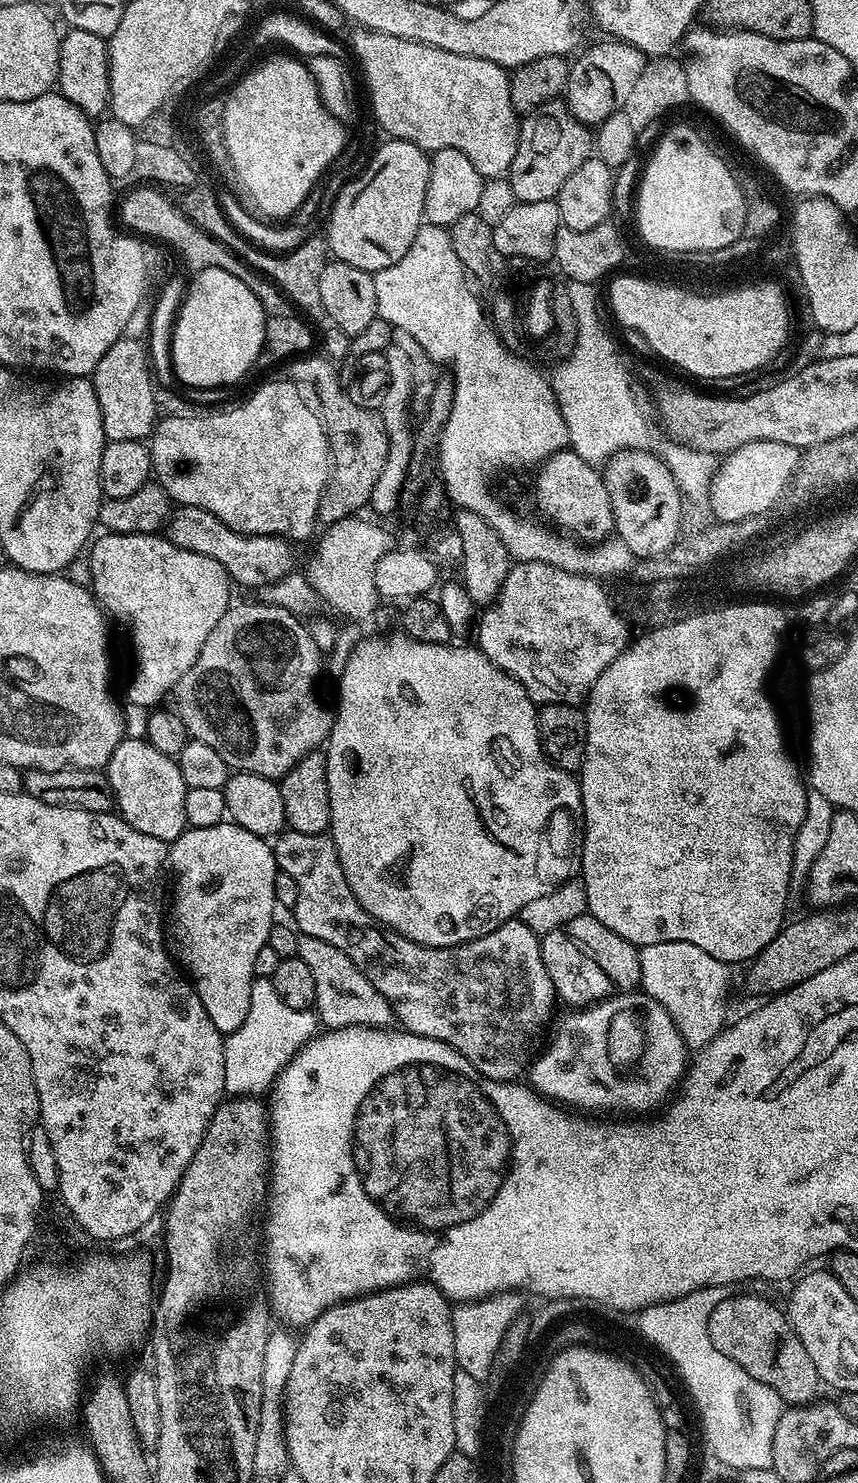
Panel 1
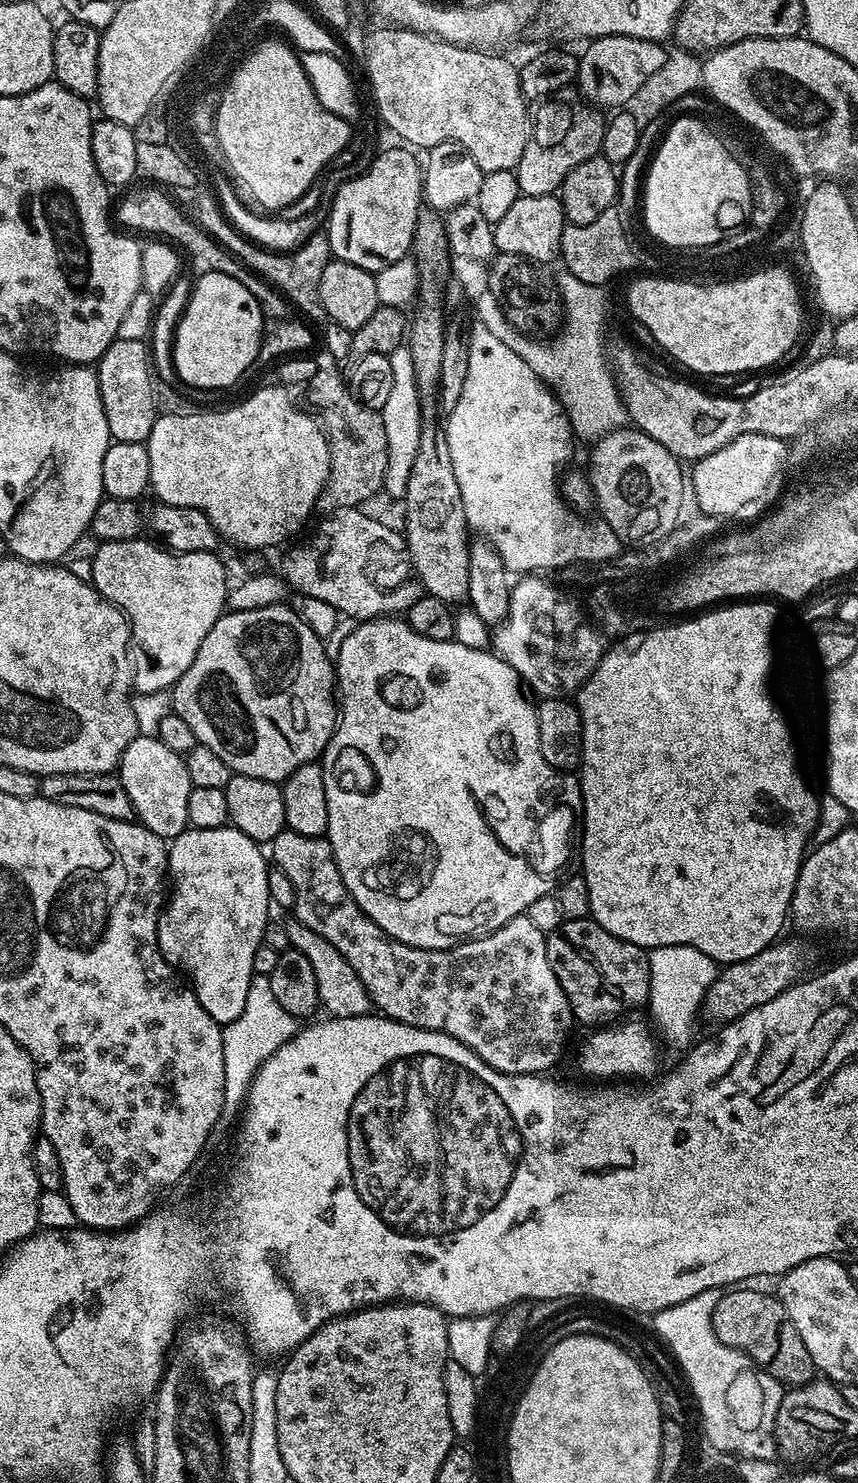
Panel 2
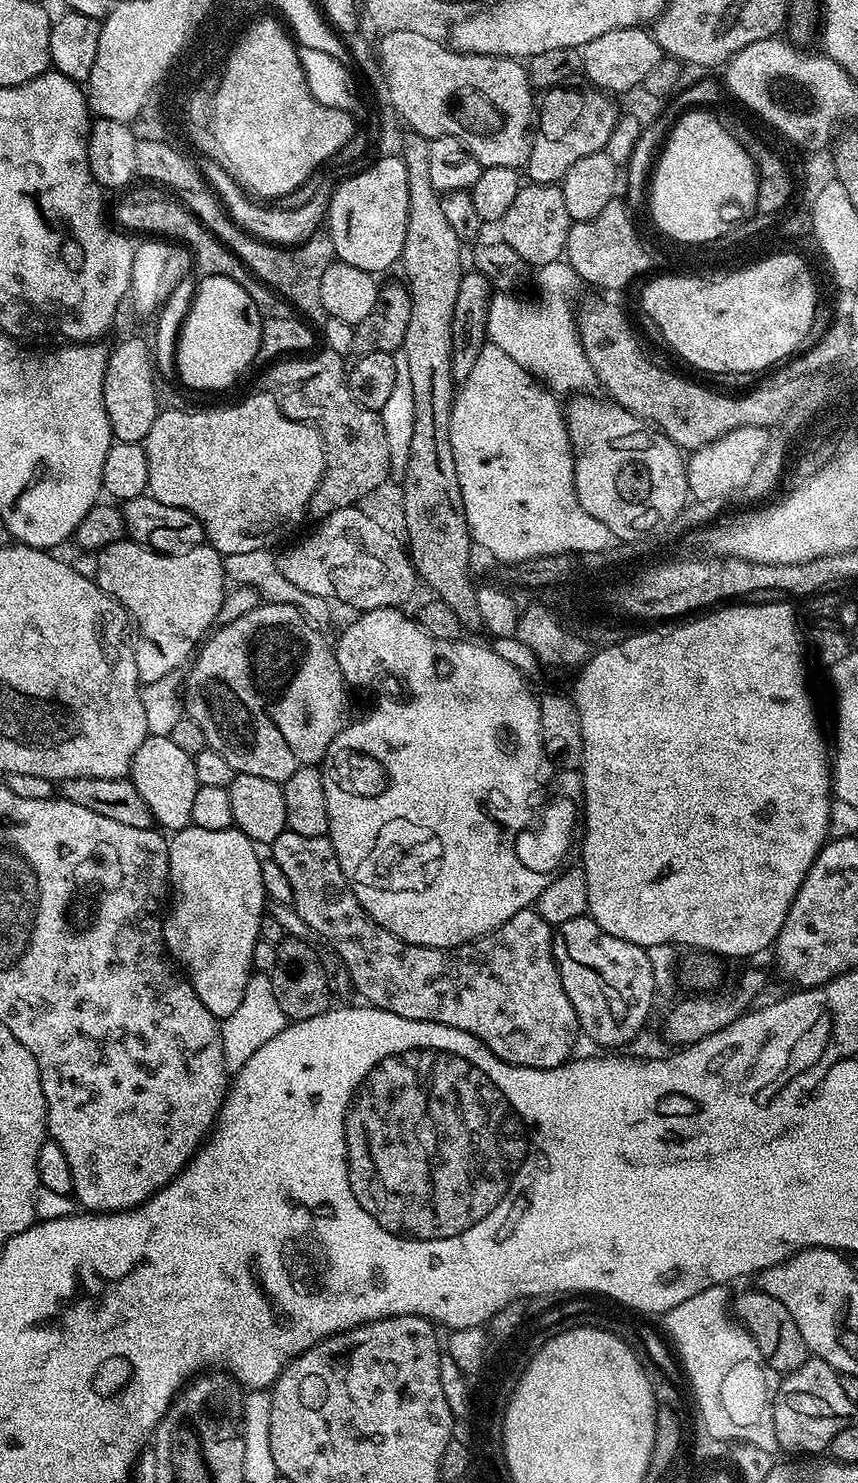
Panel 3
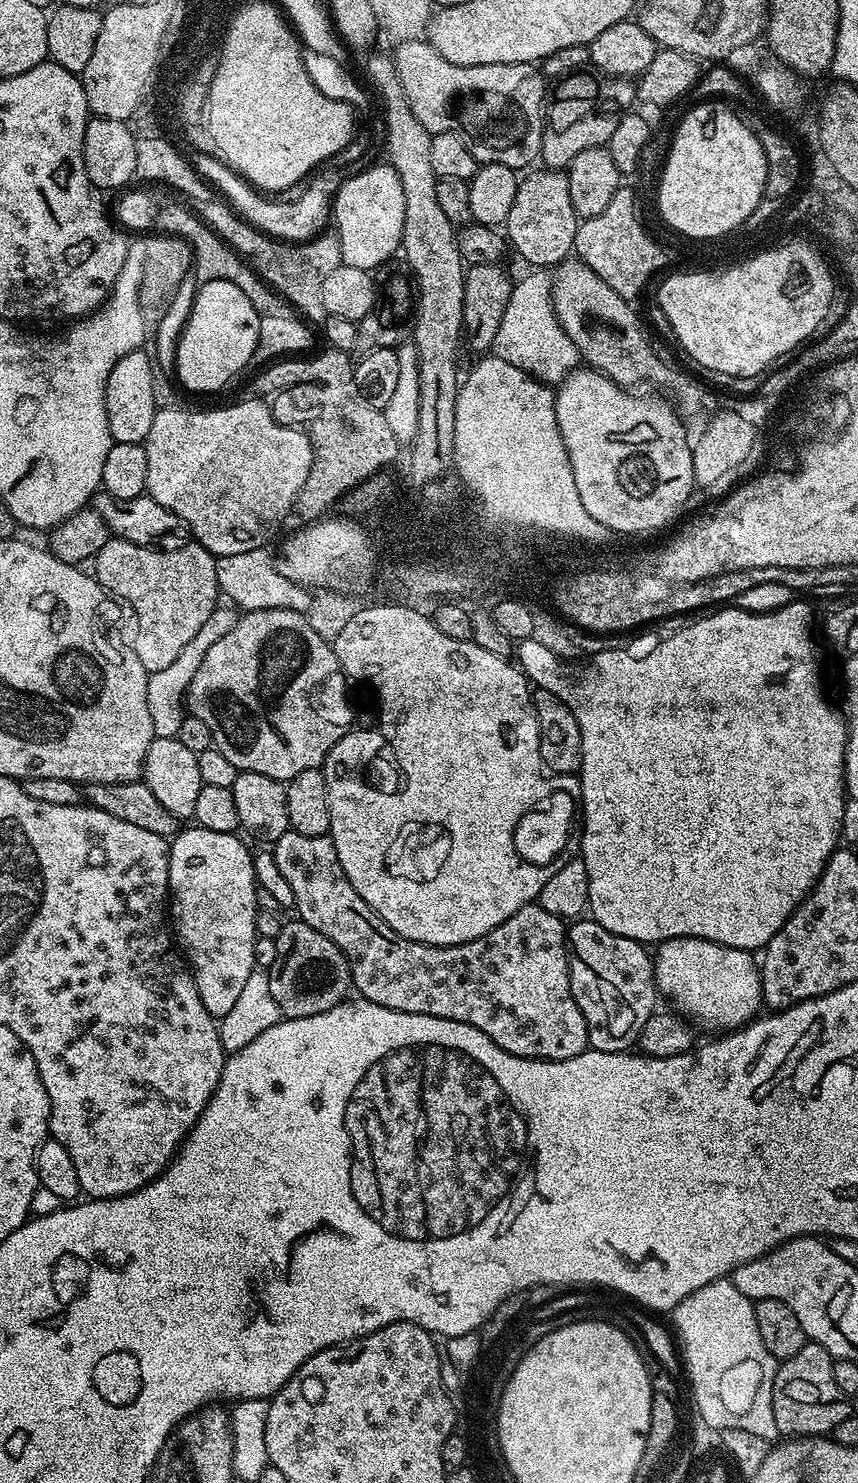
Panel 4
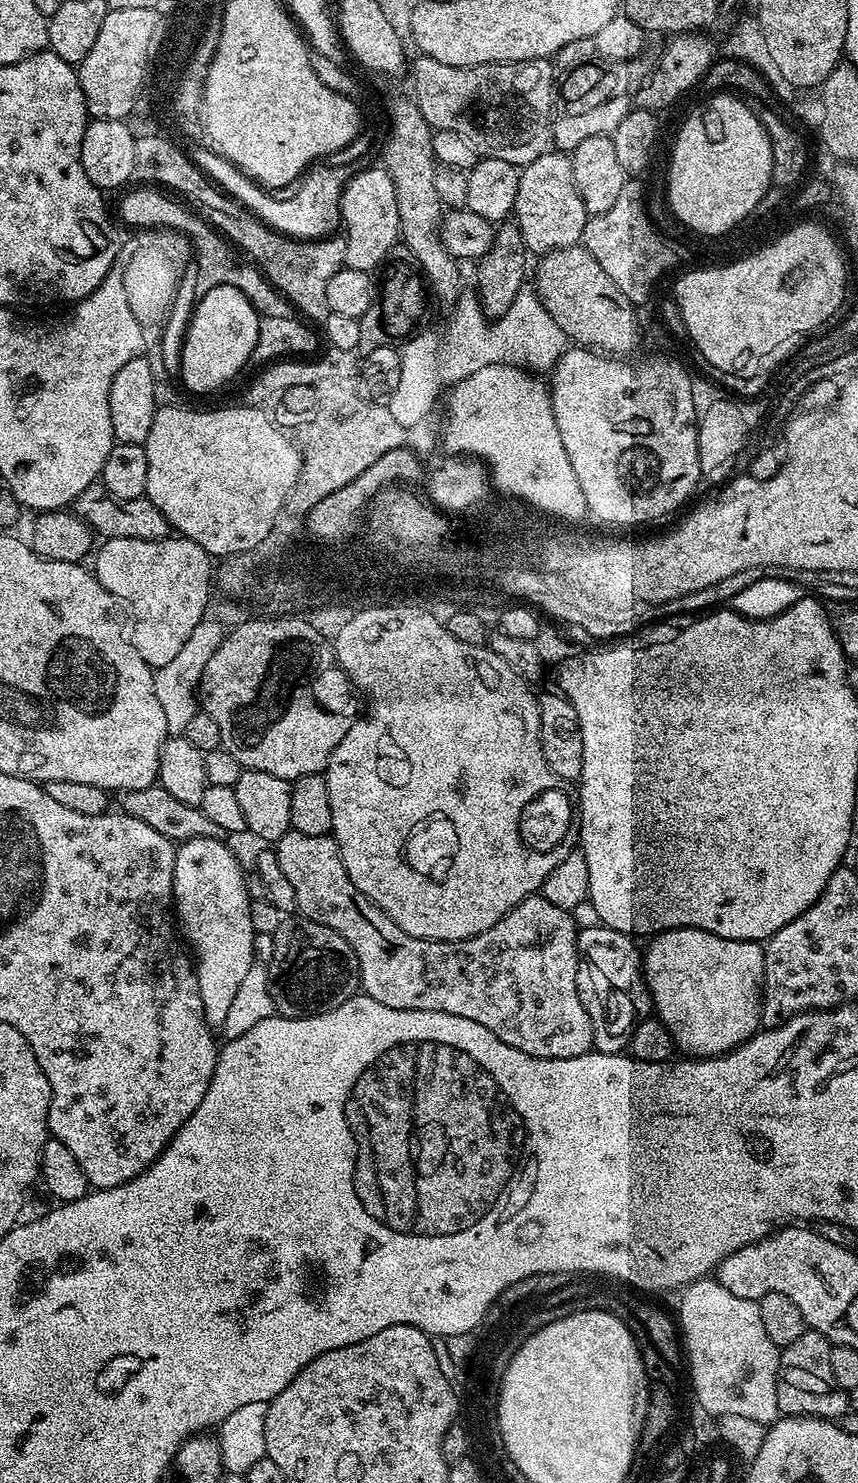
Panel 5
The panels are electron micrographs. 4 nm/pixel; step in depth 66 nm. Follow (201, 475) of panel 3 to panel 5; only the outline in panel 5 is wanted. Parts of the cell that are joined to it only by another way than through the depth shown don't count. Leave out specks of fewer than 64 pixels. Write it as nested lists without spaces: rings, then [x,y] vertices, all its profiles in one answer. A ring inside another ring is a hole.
[[[185,406],[177,407],[157,407],[154,426],[150,426],[150,434],[145,442],[146,450],[146,495],[158,510],[168,519],[169,529],[176,528],[181,537],[185,540],[198,542],[202,550],[206,550],[209,557],[223,558],[232,555],[238,555],[240,552],[252,552],[259,549],[263,539],[270,534],[281,513],[284,512],[284,503],[294,486],[294,482],[300,473],[300,450],[295,443],[281,429],[272,423],[267,411],[261,410],[256,406],[247,406],[248,408],[216,408],[213,412],[191,412]]]

